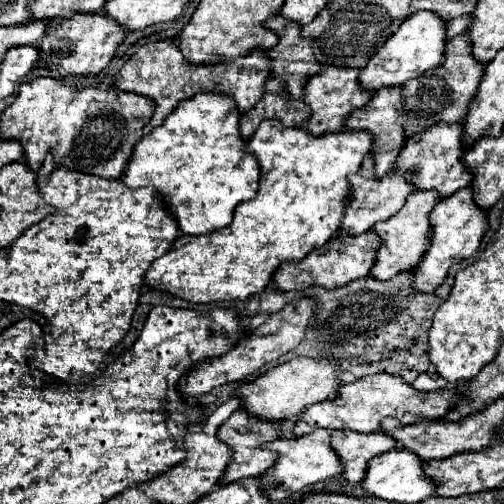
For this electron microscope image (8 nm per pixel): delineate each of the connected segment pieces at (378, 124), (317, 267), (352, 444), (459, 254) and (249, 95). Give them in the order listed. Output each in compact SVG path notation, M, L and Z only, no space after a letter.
M382 88L378 92L374 92L372 100L364 106L354 110L348 118L346 118L346 126L344 130L368 130L374 138L372 142L372 154L374 154L374 162L376 162L376 178L382 178L384 174L388 174L404 146L404 126L402 126L402 88Z
M364 232L360 236L342 236L336 240L330 240L322 248L310 252L306 260L302 262L286 262L280 264L278 270L272 276L272 282L282 292L294 292L308 286L324 286L324 288L340 288L342 284L348 284L350 280L358 280L362 276L368 276L370 268L374 266L376 252L378 252L378 236L372 232Z
M334 430L330 436L330 446L338 456L342 456L342 480L346 484L360 484L366 474L366 464L388 450L396 448L396 440L386 434L360 434L348 430Z
M462 188L454 196L440 200L430 212L430 248L422 256L420 264L414 268L414 290L418 292L434 292L444 280L450 266L458 264L476 254L480 248L480 240L488 230L488 220L482 208L478 208L472 200L472 188Z
M162 40L162 42L148 42L140 46L116 74L114 86L118 90L136 92L152 98L156 104L156 110L154 110L152 122L148 122L148 128L156 128L178 106L178 102L192 98L200 90L232 96L236 106L240 108L240 114L244 114L260 100L264 92L264 82L268 76L270 76L270 60L264 54L264 50L254 50L244 58L234 58L224 64L194 66L184 60L180 48L172 40Z

